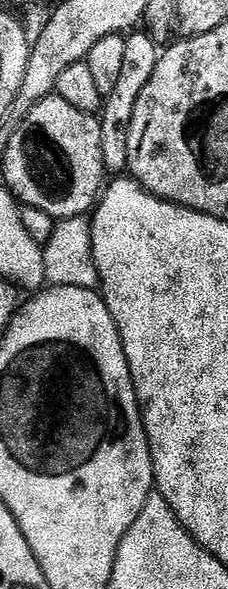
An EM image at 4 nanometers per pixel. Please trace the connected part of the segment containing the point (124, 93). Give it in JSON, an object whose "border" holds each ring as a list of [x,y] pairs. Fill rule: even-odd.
{"border":[[[132,32],[126,37],[126,53],[118,85],[114,88],[114,92],[110,92],[105,97],[104,108],[98,115],[102,128],[102,160],[104,169],[109,175],[120,176],[127,171],[130,160],[130,124],[134,120],[134,104],[138,104],[138,96],[142,96],[142,88],[150,84],[150,76],[154,76],[154,68],[158,68],[161,53],[161,47],[156,46],[146,32]]]}

